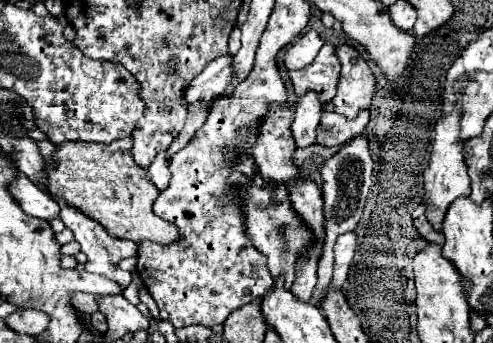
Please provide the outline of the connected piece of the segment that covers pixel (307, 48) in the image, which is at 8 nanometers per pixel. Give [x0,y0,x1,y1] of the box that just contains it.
[284,29,324,69]

